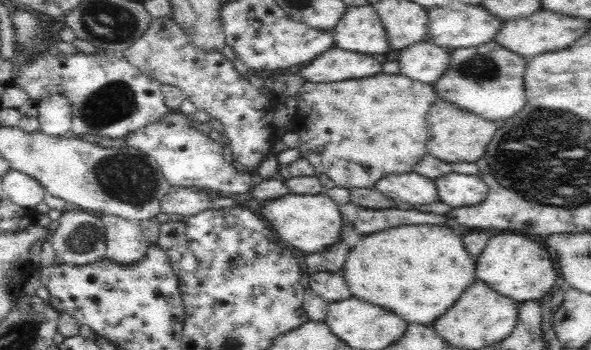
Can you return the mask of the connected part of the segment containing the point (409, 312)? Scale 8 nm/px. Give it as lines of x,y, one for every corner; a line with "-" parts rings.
397,226
355,244
343,274
355,298
387,308
411,324
429,324
475,282
475,262
445,226

